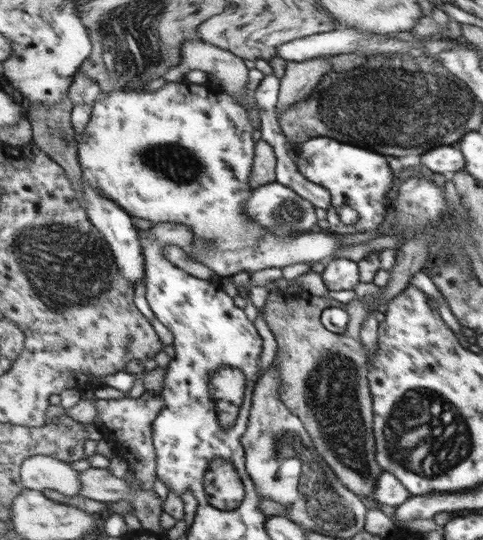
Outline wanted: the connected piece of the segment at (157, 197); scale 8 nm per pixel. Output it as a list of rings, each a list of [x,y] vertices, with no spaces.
[[[183,81],[183,82],[182,82],[182,83],[171,83],[171,82],[166,82],[166,84],[164,84],[164,85],[163,85],[163,86],[162,86],[162,87],[161,87],[161,88],[160,88],[160,89],[158,89],[158,90],[156,90],[156,91],[154,91],[154,92],[149,92],[149,91],[145,91],[145,90],[142,90],[142,89],[138,89],[138,88],[135,88],[135,89],[133,89],[133,90],[125,90],[125,89],[122,89],[122,90],[119,90],[119,91],[111,91],[111,92],[109,92],[109,93],[103,93],[103,95],[104,95],[104,97],[103,97],[103,98],[102,98],[102,99],[101,99],[101,100],[97,100],[97,102],[95,102],[95,105],[94,105],[94,106],[93,106],[93,115],[91,115],[91,121],[89,121],[89,127],[87,127],[87,131],[85,131],[85,133],[83,133],[83,135],[81,135],[81,133],[76,133],[76,135],[75,135],[75,136],[74,136],[74,137],[73,137],[73,138],[74,138],[74,140],[75,140],[75,142],[72,142],[72,138],[70,138],[70,142],[71,142],[71,144],[72,144],[72,143],[75,143],[75,144],[76,144],[76,147],[77,147],[77,149],[78,149],[78,158],[79,158],[79,160],[80,160],[80,162],[81,162],[81,165],[82,165],[82,166],[83,166],[83,169],[84,169],[84,176],[87,176],[87,178],[89,178],[89,182],[91,182],[91,183],[92,183],[92,184],[93,184],[93,188],[97,188],[97,190],[99,190],[99,192],[101,192],[101,194],[103,194],[103,195],[104,195],[104,196],[105,196],[105,197],[107,197],[107,198],[109,198],[109,199],[112,199],[112,200],[113,200],[113,201],[115,201],[115,202],[117,202],[117,204],[119,204],[119,206],[121,206],[121,207],[122,207],[122,208],[123,208],[123,209],[125,209],[125,211],[128,211],[128,212],[129,212],[129,214],[131,214],[131,215],[132,215],[132,216],[133,216],[133,217],[134,217],[134,218],[141,218],[141,219],[149,219],[149,221],[152,221],[152,222],[154,222],[154,223],[155,223],[155,222],[173,222],[173,223],[175,223],[175,224],[185,224],[185,225],[187,225],[187,226],[191,226],[191,233],[192,233],[192,237],[193,237],[193,241],[191,241],[191,243],[192,243],[192,245],[191,245],[191,247],[190,247],[190,249],[188,249],[188,250],[187,250],[187,252],[188,252],[188,253],[189,253],[189,257],[190,257],[190,258],[191,258],[191,259],[193,259],[193,261],[198,261],[198,262],[201,262],[201,263],[203,263],[203,264],[205,264],[205,265],[206,265],[206,266],[207,266],[207,267],[209,267],[209,268],[210,268],[210,269],[212,269],[212,270],[213,270],[213,271],[214,271],[214,272],[215,272],[215,273],[216,273],[216,274],[217,274],[217,275],[218,275],[218,276],[219,276],[219,277],[221,277],[221,276],[222,276],[222,277],[229,277],[229,276],[232,276],[232,275],[235,275],[235,274],[236,274],[236,273],[239,273],[239,272],[241,272],[241,271],[243,271],[243,270],[245,270],[245,271],[247,271],[247,272],[249,272],[249,273],[253,273],[253,272],[255,272],[255,271],[259,271],[259,270],[261,270],[261,269],[267,269],[267,267],[279,267],[279,268],[281,268],[281,269],[283,269],[283,267],[285,267],[285,266],[287,266],[287,265],[293,265],[293,264],[294,264],[294,263],[308,263],[308,264],[314,264],[314,263],[317,263],[317,261],[319,261],[319,262],[320,262],[320,261],[321,261],[321,259],[323,259],[323,257],[331,257],[331,256],[332,256],[332,255],[333,255],[333,254],[335,254],[335,252],[337,252],[337,250],[339,250],[339,248],[345,248],[345,246],[346,246],[346,247],[347,247],[347,248],[348,248],[348,247],[349,247],[349,246],[357,246],[357,245],[359,245],[359,244],[361,244],[361,243],[365,243],[365,242],[367,242],[367,241],[369,241],[369,240],[371,240],[371,239],[373,239],[373,238],[376,238],[376,237],[377,237],[377,236],[378,236],[378,233],[379,233],[379,229],[375,229],[375,231],[365,231],[365,233],[351,233],[351,235],[340,235],[340,234],[335,234],[335,233],[330,233],[330,234],[329,234],[329,235],[327,235],[327,234],[324,234],[324,233],[322,233],[322,232],[318,232],[318,233],[313,233],[313,232],[311,232],[311,233],[304,233],[304,232],[302,232],[302,234],[299,234],[299,233],[297,233],[297,234],[294,234],[294,235],[285,235],[285,237],[281,237],[281,235],[273,235],[273,233],[269,233],[269,231],[265,231],[265,229],[264,229],[264,228],[263,228],[263,227],[261,227],[261,225],[260,225],[260,224],[259,224],[259,223],[253,223],[253,219],[249,219],[249,217],[248,217],[248,213],[247,213],[247,212],[246,212],[246,209],[248,209],[248,201],[249,201],[249,198],[251,198],[251,197],[252,197],[252,195],[253,195],[253,193],[251,193],[251,186],[252,186],[252,185],[249,185],[249,176],[250,176],[250,174],[251,174],[251,169],[252,169],[252,164],[253,164],[253,147],[255,147],[255,143],[253,143],[253,127],[251,127],[251,123],[249,123],[249,119],[247,119],[247,111],[245,111],[245,107],[244,107],[244,106],[243,106],[243,105],[242,105],[242,104],[241,104],[241,103],[240,103],[240,102],[239,102],[239,101],[238,101],[238,99],[236,99],[236,98],[235,98],[235,96],[231,96],[231,95],[227,95],[227,93],[213,93],[213,91],[209,91],[209,89],[205,89],[205,85],[201,85],[201,84],[191,84],[191,83],[189,83],[189,82],[186,82],[186,81]]]

